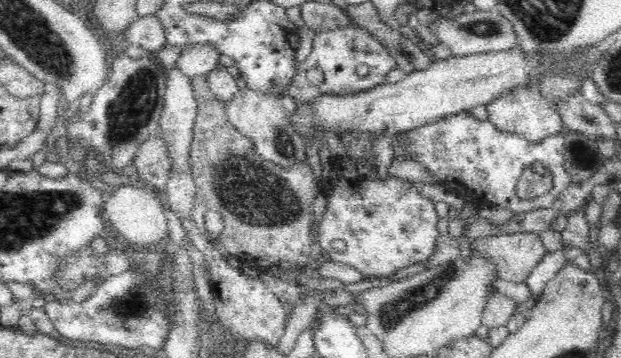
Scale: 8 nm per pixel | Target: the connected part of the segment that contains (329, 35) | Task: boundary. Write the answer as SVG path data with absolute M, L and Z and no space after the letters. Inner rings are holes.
M354 25L316 32L312 49L305 60L298 64L293 82L287 88L285 95L298 103L305 103L316 99L319 95L355 94L385 83L385 76L394 68L397 68L397 63L389 49L363 27ZM311 68L321 68L323 71L324 80L320 85L309 85L307 72Z

